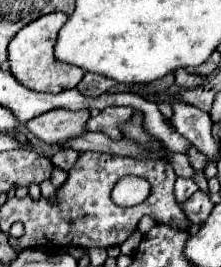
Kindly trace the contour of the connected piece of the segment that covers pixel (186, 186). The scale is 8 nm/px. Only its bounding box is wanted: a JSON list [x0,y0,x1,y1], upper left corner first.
[175,178,197,204]

